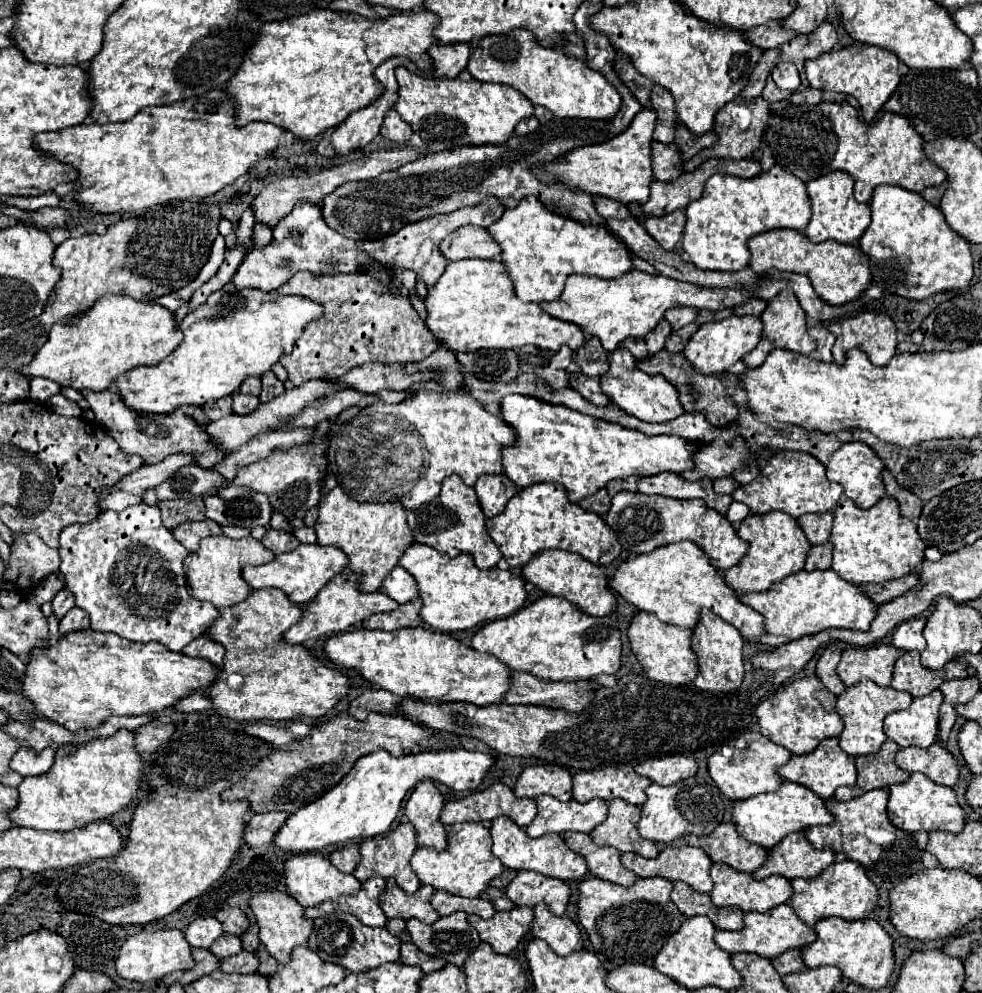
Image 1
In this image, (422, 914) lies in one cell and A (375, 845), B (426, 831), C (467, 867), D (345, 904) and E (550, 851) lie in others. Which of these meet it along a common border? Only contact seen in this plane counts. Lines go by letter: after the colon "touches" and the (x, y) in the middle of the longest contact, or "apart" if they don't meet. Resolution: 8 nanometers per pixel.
A: touches (403, 889)
B: apart
C: touches (430, 885)
D: touches (380, 902)
E: apart

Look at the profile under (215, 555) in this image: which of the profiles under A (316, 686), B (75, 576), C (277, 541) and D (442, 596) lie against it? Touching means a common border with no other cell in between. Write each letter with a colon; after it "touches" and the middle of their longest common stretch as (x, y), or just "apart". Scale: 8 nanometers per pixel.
A: touches (238, 603)
B: touches (188, 590)
C: touches (268, 547)
D: apart

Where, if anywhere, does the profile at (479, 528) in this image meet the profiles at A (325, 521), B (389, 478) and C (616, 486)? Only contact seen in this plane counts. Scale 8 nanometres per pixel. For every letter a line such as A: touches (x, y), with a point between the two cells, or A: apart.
A: touches (408, 525)
B: touches (440, 489)
C: apart

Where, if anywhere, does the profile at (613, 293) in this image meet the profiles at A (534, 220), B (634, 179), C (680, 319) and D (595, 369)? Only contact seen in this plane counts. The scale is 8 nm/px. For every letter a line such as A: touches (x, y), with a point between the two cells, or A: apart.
A: touches (587, 276)
B: apart
C: touches (680, 306)
D: touches (600, 342)

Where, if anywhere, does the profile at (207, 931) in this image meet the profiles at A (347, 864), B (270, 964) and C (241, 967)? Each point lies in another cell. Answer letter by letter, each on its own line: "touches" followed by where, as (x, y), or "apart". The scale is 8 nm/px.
A: apart
B: apart
C: apart

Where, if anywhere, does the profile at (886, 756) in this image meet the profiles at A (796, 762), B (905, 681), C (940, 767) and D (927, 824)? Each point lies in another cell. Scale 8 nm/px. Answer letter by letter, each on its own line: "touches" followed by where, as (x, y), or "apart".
A: touches (851, 785)
B: apart
C: touches (898, 765)
D: touches (902, 782)

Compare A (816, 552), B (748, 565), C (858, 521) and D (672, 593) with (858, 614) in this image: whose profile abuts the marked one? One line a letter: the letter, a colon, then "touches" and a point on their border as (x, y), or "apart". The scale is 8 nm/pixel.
A: touches (816, 569)
B: touches (771, 585)
C: touches (844, 578)
D: touches (755, 610)

